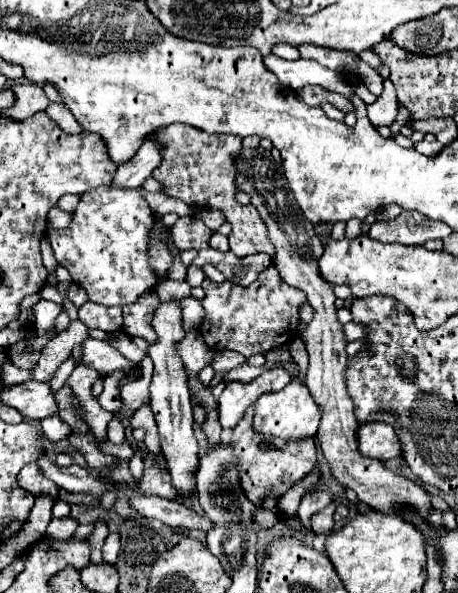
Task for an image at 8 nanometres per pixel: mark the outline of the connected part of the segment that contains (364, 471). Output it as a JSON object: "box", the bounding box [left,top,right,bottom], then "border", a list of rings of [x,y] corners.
{"box":[235,148,429,518],"border":[[[263,148],[257,150],[241,150],[239,162],[235,158],[235,186],[237,190],[251,196],[251,204],[261,214],[261,220],[267,226],[269,240],[275,246],[273,266],[281,274],[281,278],[295,288],[301,288],[307,294],[307,302],[313,308],[313,320],[309,322],[307,330],[303,332],[303,342],[309,352],[309,370],[307,370],[307,388],[313,394],[317,406],[321,406],[321,424],[317,430],[319,448],[329,462],[331,474],[349,490],[353,490],[361,502],[371,506],[383,514],[397,514],[401,502],[409,502],[419,510],[423,518],[429,516],[429,492],[417,486],[413,480],[401,476],[399,472],[387,470],[379,460],[365,458],[357,450],[357,418],[353,414],[353,402],[349,400],[347,386],[345,386],[345,368],[347,368],[347,354],[345,354],[345,338],[343,326],[335,314],[335,294],[333,286],[321,278],[319,258],[323,252],[323,244],[317,238],[313,224],[297,210],[297,202],[293,202],[293,194],[285,186],[283,170],[267,170],[271,154]]]}

